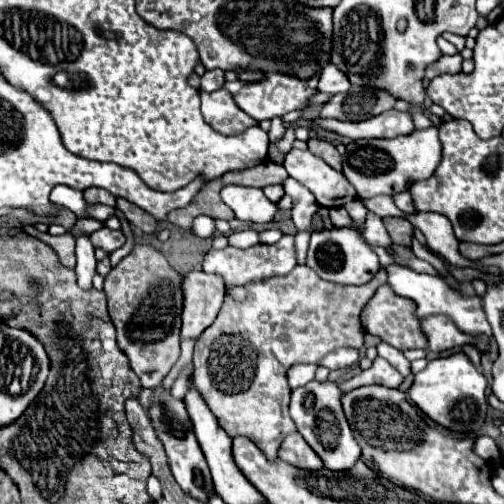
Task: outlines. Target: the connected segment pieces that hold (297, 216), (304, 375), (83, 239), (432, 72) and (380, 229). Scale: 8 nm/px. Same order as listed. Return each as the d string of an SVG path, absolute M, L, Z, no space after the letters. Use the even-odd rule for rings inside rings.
M285 178L283 180L283 188L285 188L285 194L291 194L291 198L295 202L295 208L291 210L291 218L297 230L311 228L313 226L313 216L317 212L315 196L309 190L305 190L293 178Z
M295 364L289 368L287 378L289 378L289 386L297 388L303 386L305 382L311 382L315 378L315 364Z
M81 234L77 238L77 266L75 266L75 272L77 272L77 282L81 288L91 288L91 278L95 274L95 266L97 266L97 260L95 260L95 246L91 244L89 240L89 234Z
M461 54L443 56L433 66L429 66L429 70L425 70L425 78L433 80L439 74L459 74L461 72L461 62L463 62Z
M367 214L367 222L365 222L365 232L363 232L363 238L373 244L373 246L389 246L391 244L391 236L387 234L385 226L383 226L383 220L375 214Z

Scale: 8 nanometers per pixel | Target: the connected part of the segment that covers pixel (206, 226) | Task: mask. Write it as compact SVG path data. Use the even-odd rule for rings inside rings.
M199 216L199 220L193 226L193 232L201 238L213 238L217 228L215 228L215 222L209 216Z

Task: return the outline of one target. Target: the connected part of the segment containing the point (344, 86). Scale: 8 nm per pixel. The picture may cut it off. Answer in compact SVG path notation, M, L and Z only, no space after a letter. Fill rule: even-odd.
M327 64L321 72L319 78L319 92L327 92L327 94L339 94L339 92L347 92L349 90L349 80L345 78L345 74L341 74L341 70L337 70L337 66Z

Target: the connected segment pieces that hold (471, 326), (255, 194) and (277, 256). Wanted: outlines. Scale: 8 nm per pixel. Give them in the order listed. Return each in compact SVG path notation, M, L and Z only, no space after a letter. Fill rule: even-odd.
M399 264L385 266L385 272L387 272L387 284L391 286L391 290L401 298L413 298L413 302L417 304L417 314L421 314L421 318L427 316L427 314L445 314L461 330L465 330L469 334L479 334L479 332L491 334L491 326L489 326L485 310L483 310L483 300L479 296L473 296L473 298L461 296L461 294L453 292L445 284L445 280L441 280L439 276L431 276L431 274L425 274L425 272L415 272L411 268L403 268Z
M225 186L221 198L235 212L235 218L269 218L271 222L277 212L277 206L269 202L259 188Z
M283 236L273 246L257 244L257 246L247 248L247 250L239 250L239 248L233 248L233 246L227 246L223 250L209 250L205 254L205 262L203 262L203 270L221 274L227 282L225 286L243 286L245 282L251 282L251 280L283 276L283 274L289 274L295 266L297 266L297 258L295 258L293 236Z

